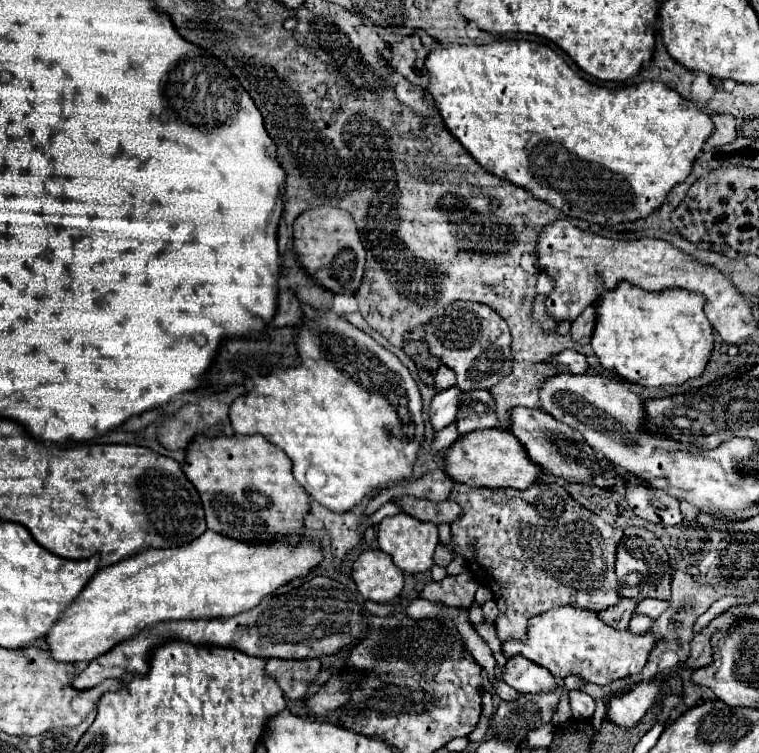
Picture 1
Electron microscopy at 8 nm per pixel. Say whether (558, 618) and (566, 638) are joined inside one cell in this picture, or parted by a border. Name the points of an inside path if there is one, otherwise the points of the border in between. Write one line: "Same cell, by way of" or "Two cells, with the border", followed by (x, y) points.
Same cell, by way of (569, 626)

